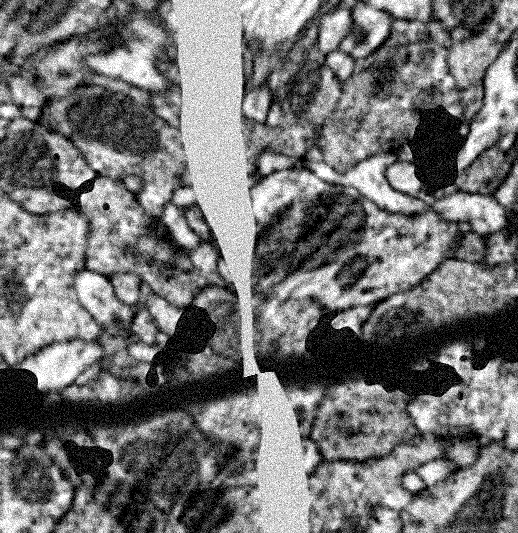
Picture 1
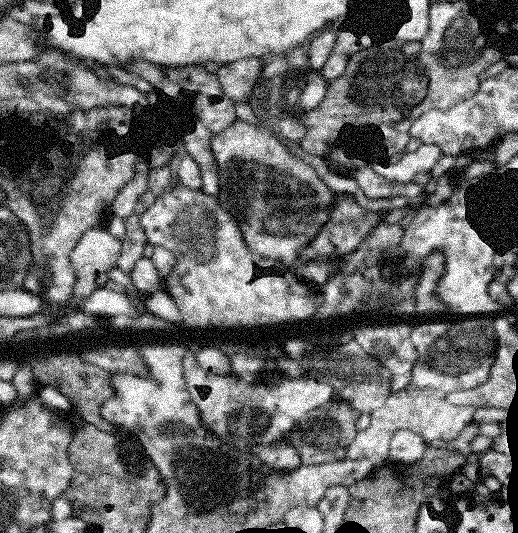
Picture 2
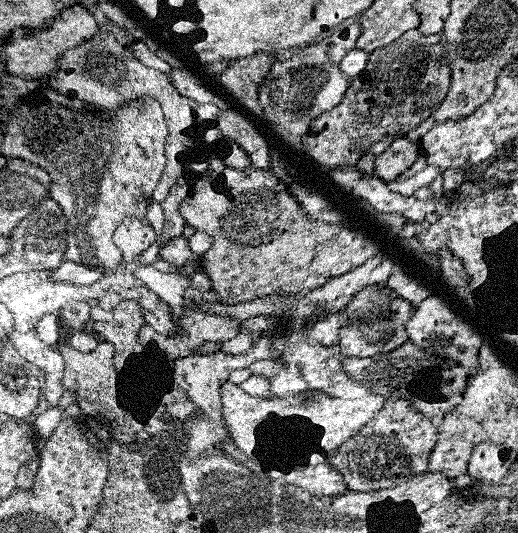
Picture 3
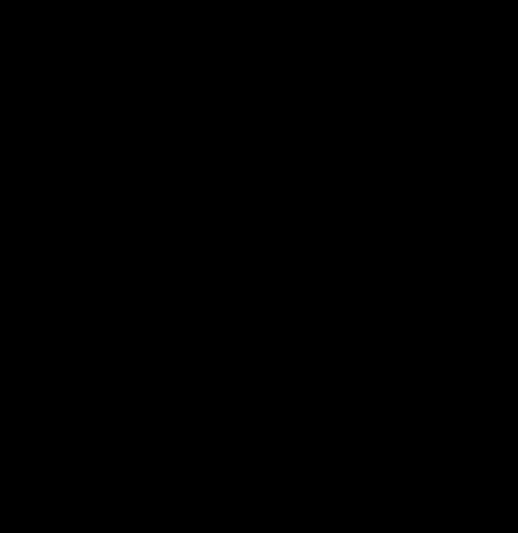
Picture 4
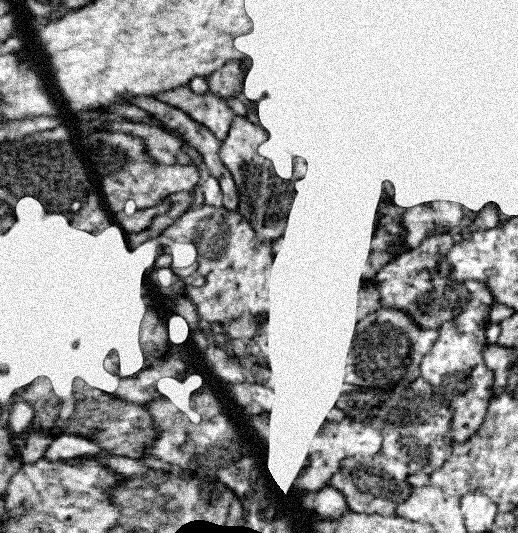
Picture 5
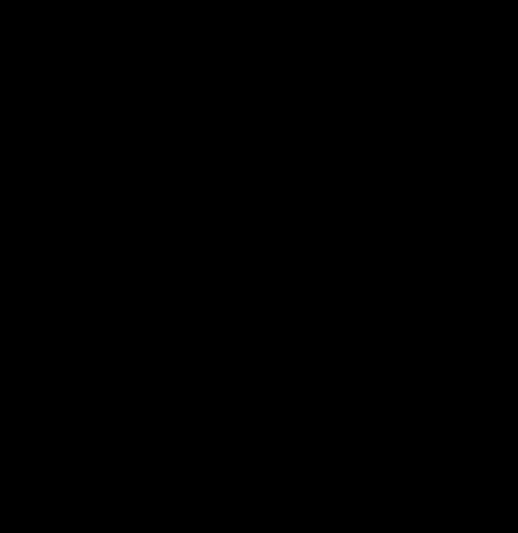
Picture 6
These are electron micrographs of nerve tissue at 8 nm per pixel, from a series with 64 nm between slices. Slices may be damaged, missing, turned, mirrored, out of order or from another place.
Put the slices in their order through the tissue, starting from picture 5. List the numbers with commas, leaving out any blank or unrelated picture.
5, 2, 3, 1

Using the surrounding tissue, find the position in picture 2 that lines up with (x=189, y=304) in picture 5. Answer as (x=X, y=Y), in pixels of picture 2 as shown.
(x=179, y=311)

